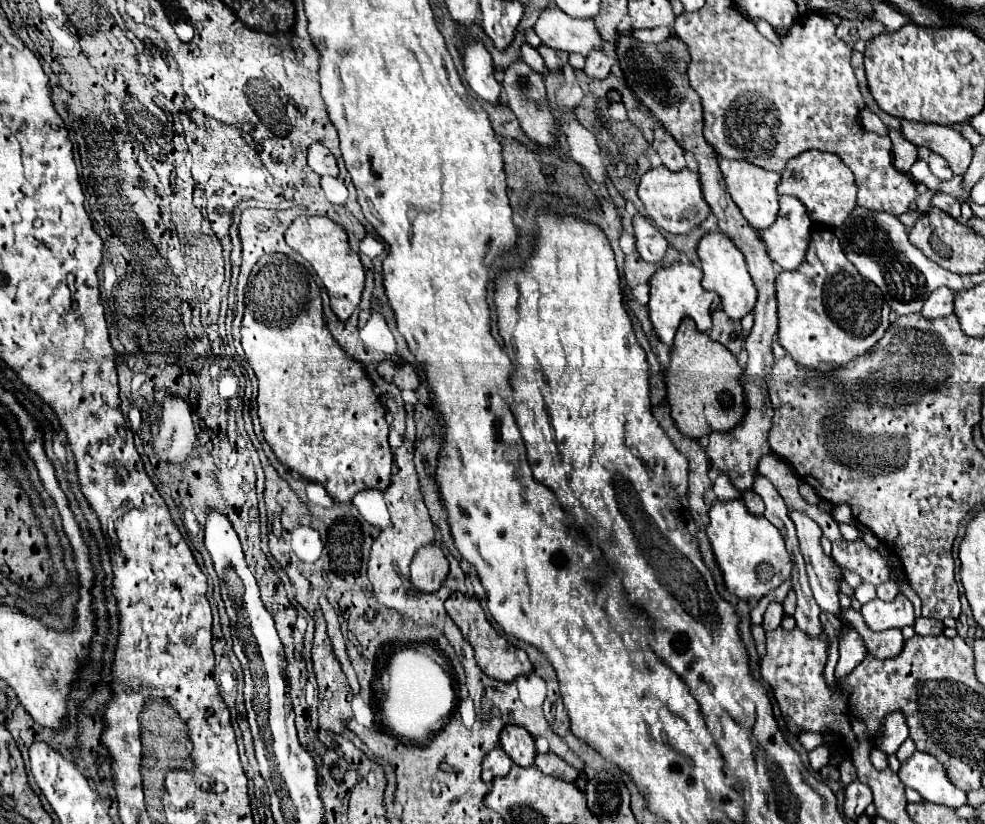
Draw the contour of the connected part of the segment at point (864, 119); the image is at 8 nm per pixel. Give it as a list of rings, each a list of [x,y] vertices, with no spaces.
[[[870,109],[860,111],[858,121],[860,121],[860,125],[862,125],[864,131],[874,131],[874,133],[878,133],[878,135],[888,135],[888,127],[886,127]]]

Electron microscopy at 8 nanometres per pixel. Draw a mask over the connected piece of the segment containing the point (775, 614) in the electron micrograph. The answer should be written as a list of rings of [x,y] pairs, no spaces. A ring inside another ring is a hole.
[[[772,601],[772,603],[768,605],[768,609],[766,609],[766,613],[764,613],[764,623],[762,623],[762,627],[764,627],[766,631],[774,631],[774,629],[780,625],[782,617],[784,617],[784,607],[782,607],[782,603]]]

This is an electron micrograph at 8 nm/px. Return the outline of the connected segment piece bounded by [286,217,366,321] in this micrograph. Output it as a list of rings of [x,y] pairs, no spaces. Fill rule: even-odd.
[[[296,217],[286,229],[286,243],[306,261],[310,261],[316,275],[328,289],[332,311],[338,315],[340,321],[346,321],[360,303],[366,273],[358,253],[354,253],[348,245],[348,233],[344,231],[344,227],[340,227],[328,217]]]

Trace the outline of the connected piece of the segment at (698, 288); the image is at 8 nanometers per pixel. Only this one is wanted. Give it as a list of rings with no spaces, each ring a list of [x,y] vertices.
[[[674,263],[670,267],[660,267],[650,279],[650,321],[658,337],[672,347],[674,333],[684,317],[692,317],[700,331],[708,331],[712,325],[712,313],[720,305],[720,297],[714,291],[706,291],[702,285],[702,269],[692,263]]]

